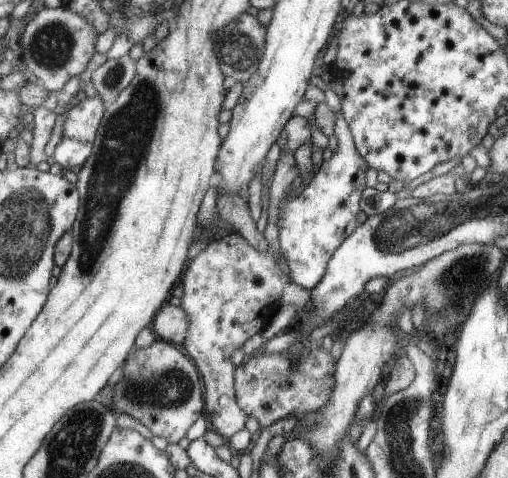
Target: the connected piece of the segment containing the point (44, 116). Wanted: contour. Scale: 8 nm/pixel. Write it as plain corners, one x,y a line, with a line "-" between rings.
35,107
30,110
33,114
33,130
31,131
31,136
33,137
33,142
30,147
29,153
29,164
27,168
35,169
39,162
45,160
44,157
44,146
46,145
53,125
56,115
53,111
47,110
42,107

